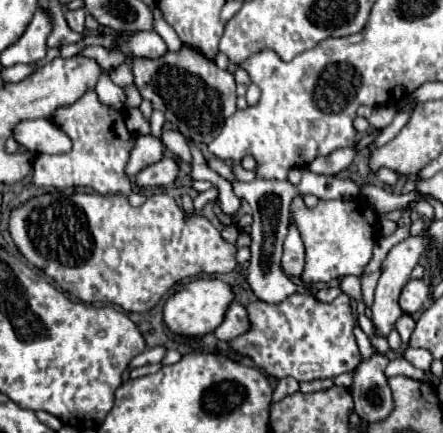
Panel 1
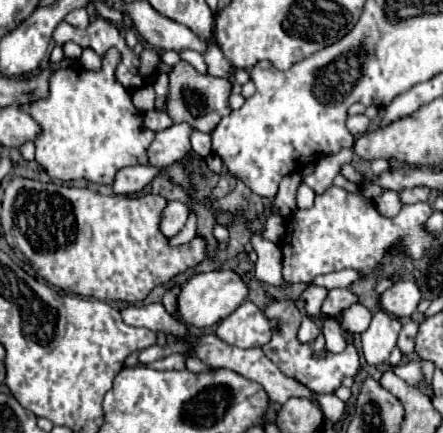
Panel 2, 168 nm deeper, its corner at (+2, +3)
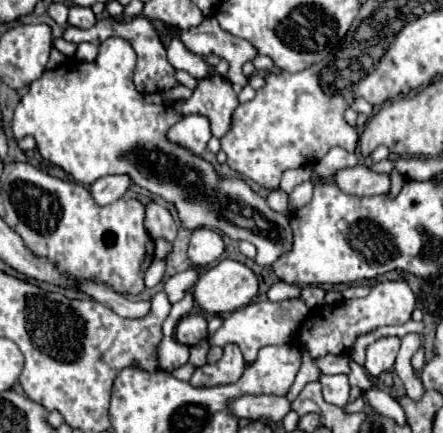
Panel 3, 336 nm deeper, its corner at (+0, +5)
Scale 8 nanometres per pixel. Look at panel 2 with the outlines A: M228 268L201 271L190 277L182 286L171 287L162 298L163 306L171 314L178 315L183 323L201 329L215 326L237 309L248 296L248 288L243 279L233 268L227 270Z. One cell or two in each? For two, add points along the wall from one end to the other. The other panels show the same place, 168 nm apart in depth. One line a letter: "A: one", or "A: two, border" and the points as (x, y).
A: two, border (179, 286), (176, 296), (177, 314)

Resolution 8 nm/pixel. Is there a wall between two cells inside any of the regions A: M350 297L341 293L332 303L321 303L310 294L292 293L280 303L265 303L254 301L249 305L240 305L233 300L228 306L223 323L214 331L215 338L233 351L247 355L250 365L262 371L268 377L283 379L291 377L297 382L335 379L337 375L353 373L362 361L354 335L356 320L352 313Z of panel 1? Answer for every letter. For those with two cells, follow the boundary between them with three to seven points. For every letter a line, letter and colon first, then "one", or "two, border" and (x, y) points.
A: two, border (246, 306), (250, 327), (244, 333), (233, 338), (227, 345)

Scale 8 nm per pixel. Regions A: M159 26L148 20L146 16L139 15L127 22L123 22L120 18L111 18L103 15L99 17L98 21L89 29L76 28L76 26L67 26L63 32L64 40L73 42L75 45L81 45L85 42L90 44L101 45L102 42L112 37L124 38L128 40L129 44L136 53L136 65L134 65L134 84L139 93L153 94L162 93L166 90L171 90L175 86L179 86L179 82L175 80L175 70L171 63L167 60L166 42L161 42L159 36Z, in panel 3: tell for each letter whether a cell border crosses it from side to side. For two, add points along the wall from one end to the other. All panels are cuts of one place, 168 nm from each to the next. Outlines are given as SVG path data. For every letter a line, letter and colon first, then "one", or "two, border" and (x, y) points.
A: one

